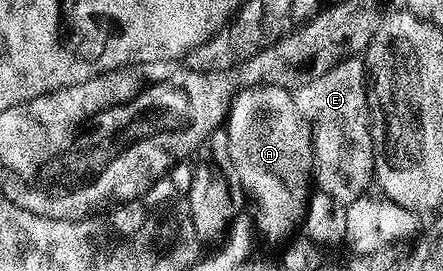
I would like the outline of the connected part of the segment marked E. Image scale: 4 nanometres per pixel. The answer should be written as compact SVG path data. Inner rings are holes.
M364 58L339 61L323 77L307 81L293 91L299 113L309 123L313 134L313 174L316 190L335 197L343 204L354 203L374 186L375 153L369 124L369 81Z

